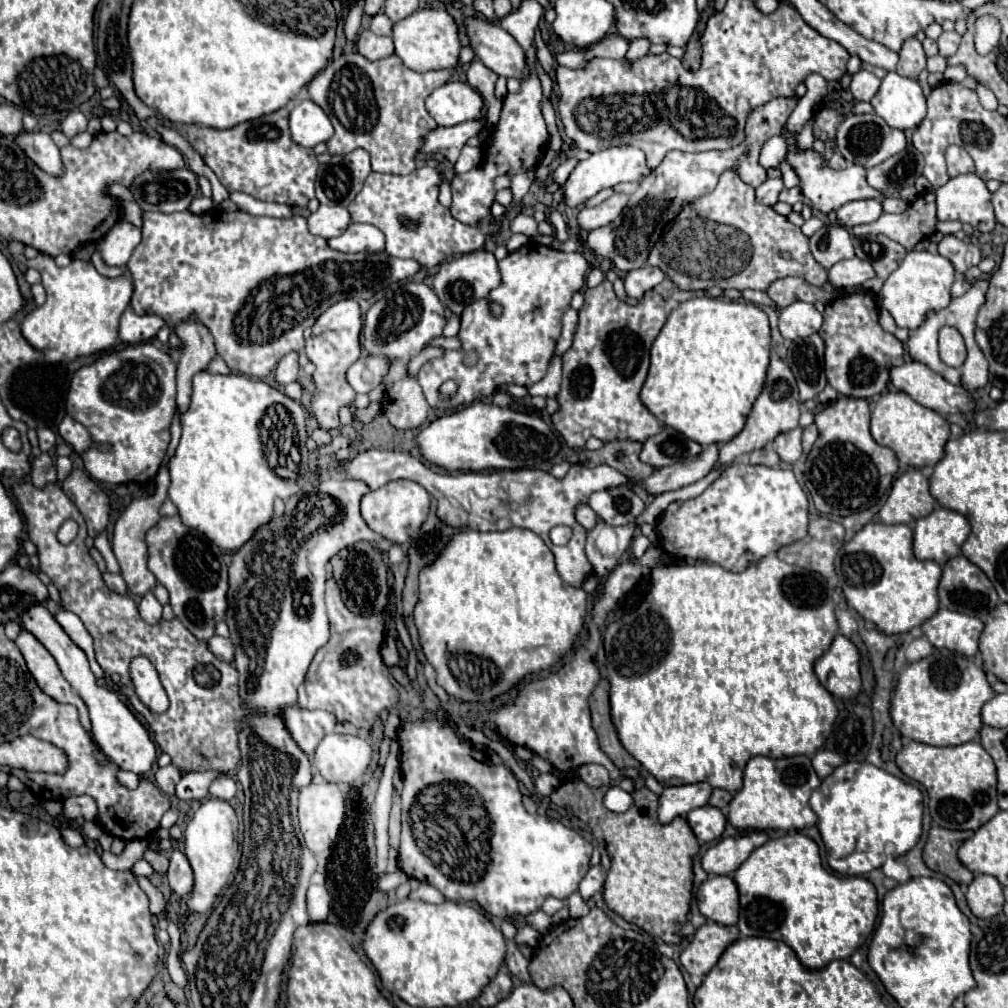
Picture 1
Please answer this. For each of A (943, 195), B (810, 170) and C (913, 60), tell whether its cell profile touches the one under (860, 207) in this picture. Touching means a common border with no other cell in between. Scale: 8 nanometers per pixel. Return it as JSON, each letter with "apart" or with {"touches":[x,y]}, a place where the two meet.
{"A":"apart","B":{"touches":[856,200]},"C":"apart"}

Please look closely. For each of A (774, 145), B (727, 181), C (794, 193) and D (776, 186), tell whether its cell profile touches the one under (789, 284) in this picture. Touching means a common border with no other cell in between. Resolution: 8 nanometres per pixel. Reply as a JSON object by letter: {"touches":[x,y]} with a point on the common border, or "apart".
{"A":"apart","B":{"touches":[796,276]},"C":"apart","D":"apart"}

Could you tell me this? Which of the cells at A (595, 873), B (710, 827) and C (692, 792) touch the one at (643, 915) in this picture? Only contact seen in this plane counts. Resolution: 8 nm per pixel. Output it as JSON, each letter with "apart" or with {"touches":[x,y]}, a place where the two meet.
{"A":{"touches":[603,882]},"B":{"touches":[691,829]},"C":{"touches":[658,818]}}

